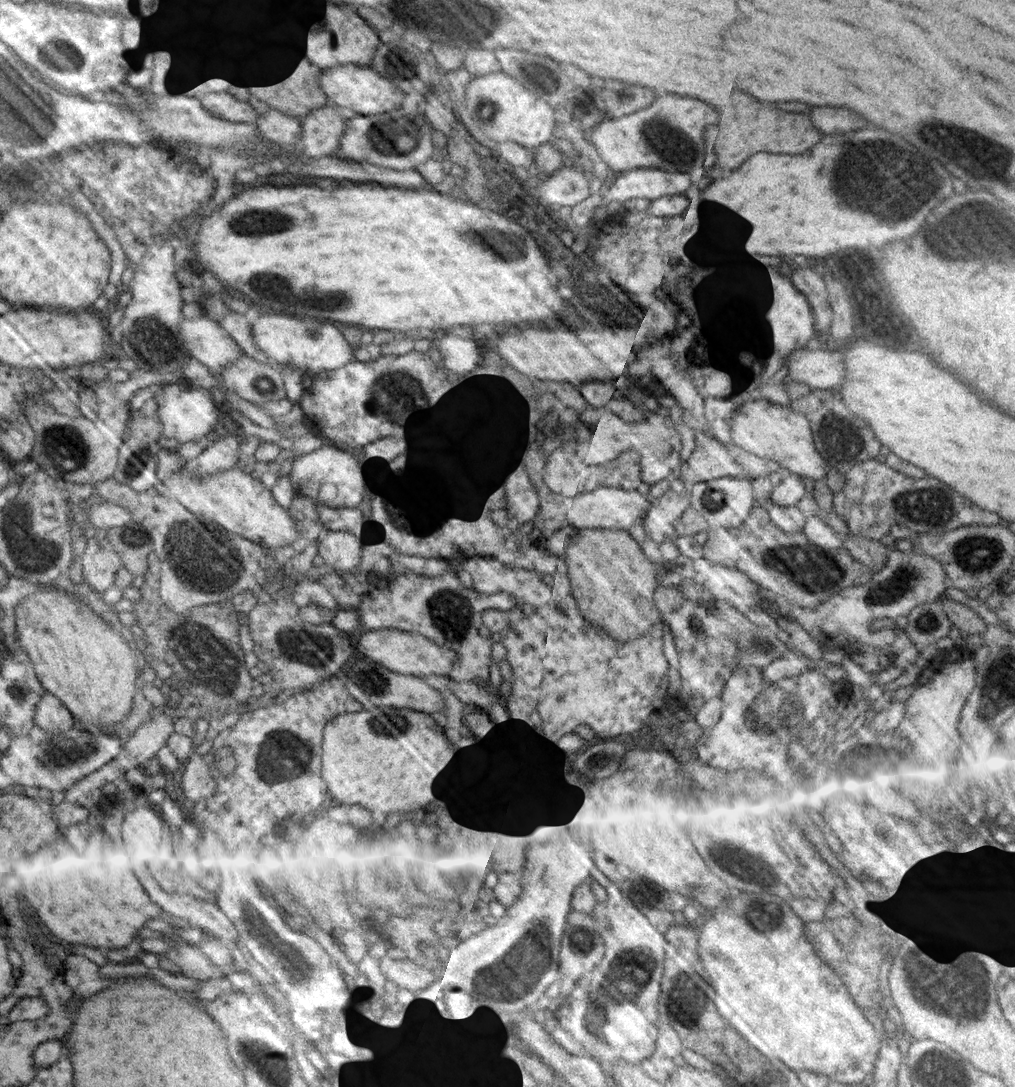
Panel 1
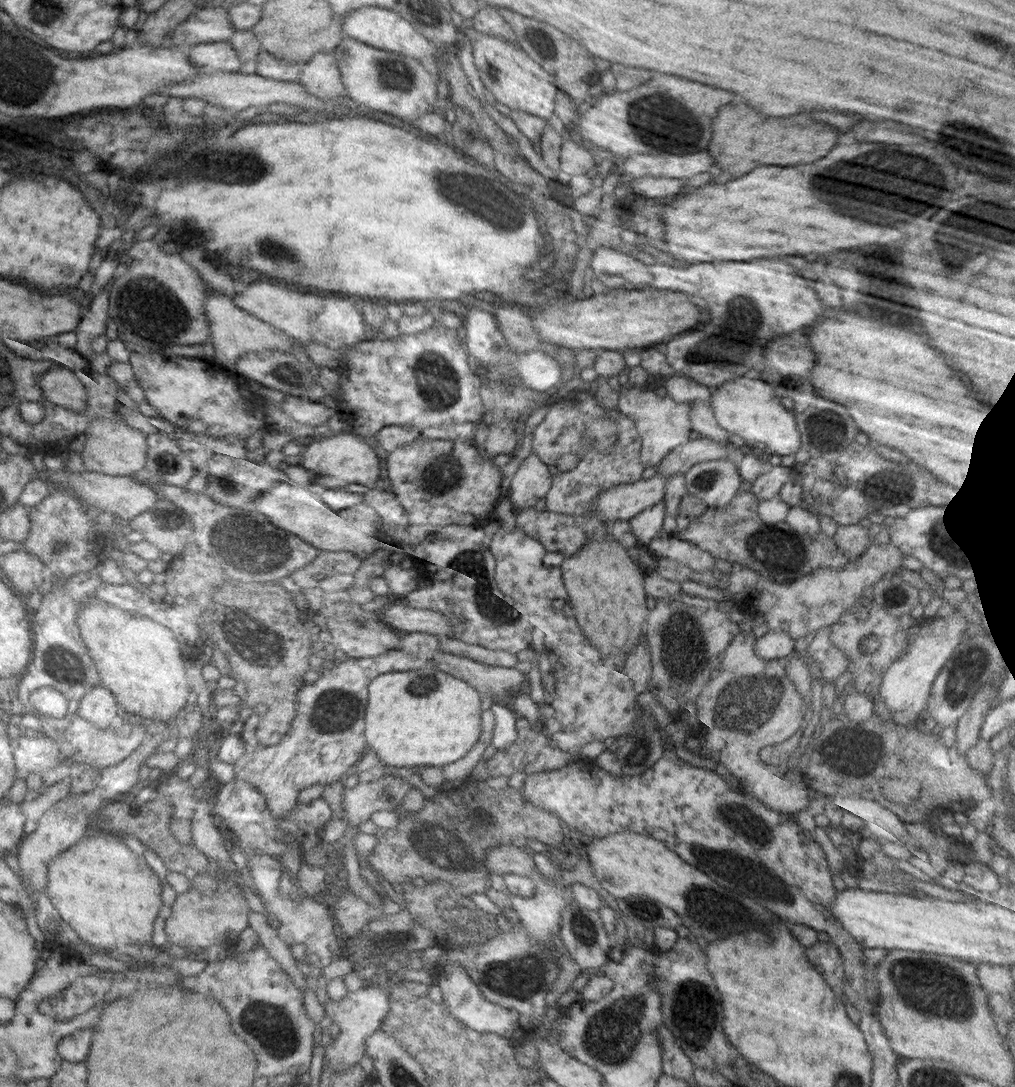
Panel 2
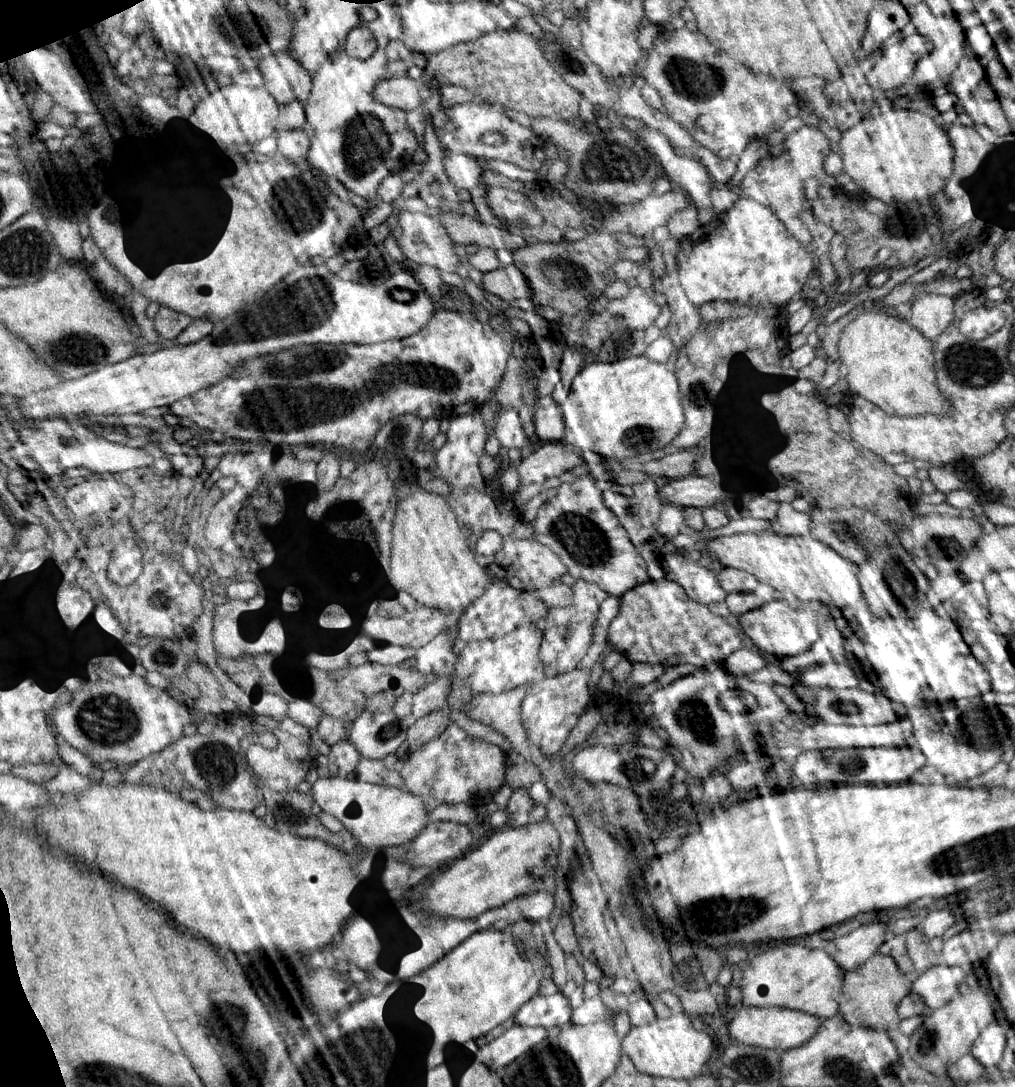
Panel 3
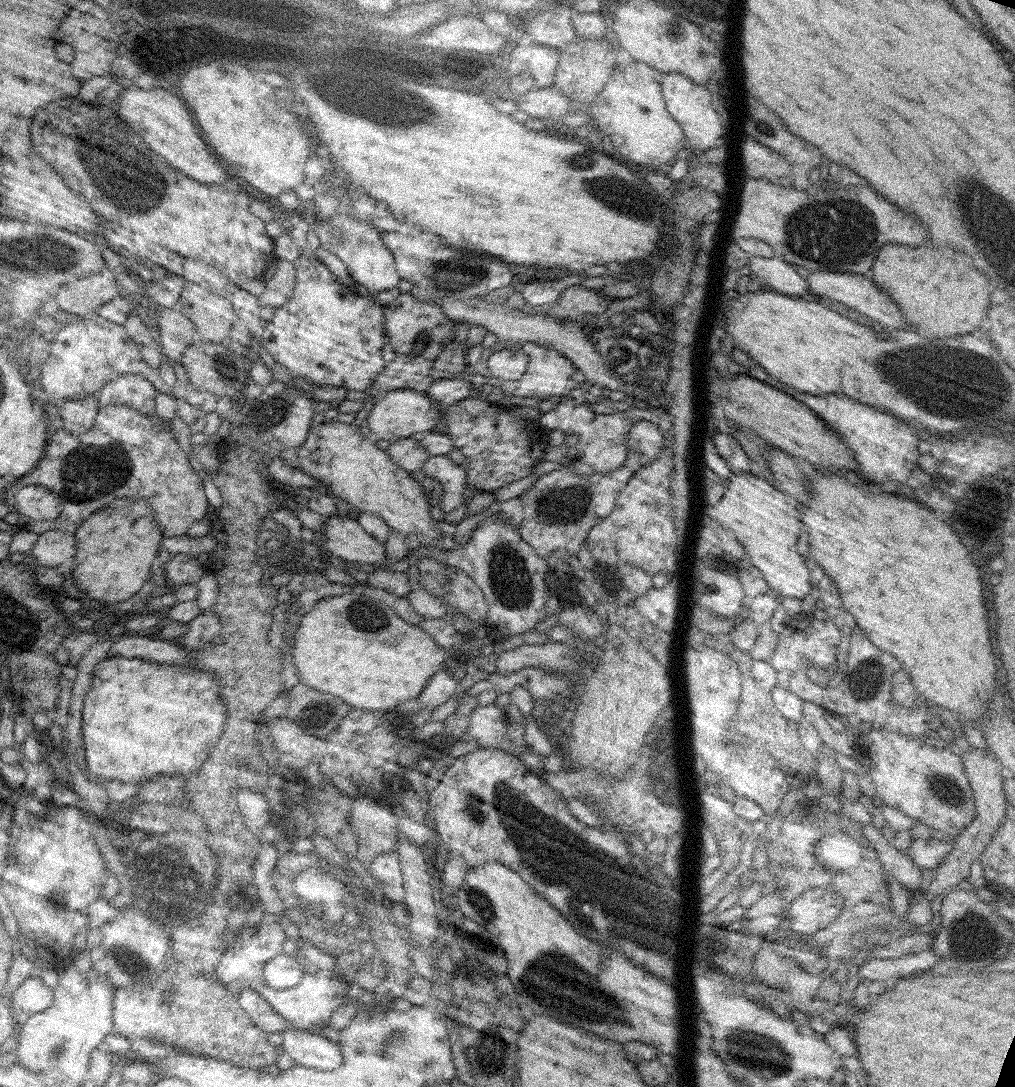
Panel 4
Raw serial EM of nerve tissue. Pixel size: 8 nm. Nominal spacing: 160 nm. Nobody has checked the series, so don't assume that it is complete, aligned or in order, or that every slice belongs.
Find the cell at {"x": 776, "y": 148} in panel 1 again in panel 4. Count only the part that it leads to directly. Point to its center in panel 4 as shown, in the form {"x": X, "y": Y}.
{"x": 940, "y": 292}

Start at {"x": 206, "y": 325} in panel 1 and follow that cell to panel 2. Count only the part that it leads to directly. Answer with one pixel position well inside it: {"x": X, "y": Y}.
{"x": 234, "y": 333}

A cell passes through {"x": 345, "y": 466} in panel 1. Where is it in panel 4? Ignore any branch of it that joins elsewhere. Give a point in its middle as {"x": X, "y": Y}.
{"x": 401, "y": 414}

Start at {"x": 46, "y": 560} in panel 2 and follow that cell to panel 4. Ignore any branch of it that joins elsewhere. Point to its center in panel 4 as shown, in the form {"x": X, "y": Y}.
{"x": 136, "y": 392}

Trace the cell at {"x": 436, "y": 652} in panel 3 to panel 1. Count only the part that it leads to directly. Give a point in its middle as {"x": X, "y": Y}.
{"x": 660, "y": 521}

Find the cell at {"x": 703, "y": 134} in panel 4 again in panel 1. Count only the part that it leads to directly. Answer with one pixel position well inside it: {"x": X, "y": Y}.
{"x": 363, "y": 90}

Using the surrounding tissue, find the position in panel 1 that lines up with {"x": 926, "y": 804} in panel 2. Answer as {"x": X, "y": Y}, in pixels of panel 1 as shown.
{"x": 971, "y": 815}

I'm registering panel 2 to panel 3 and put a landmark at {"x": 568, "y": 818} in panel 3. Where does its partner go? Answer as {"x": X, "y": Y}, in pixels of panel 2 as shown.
{"x": 568, "y": 333}

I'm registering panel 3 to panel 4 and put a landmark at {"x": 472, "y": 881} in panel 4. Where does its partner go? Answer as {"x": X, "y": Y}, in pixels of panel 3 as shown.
{"x": 421, "y": 301}

